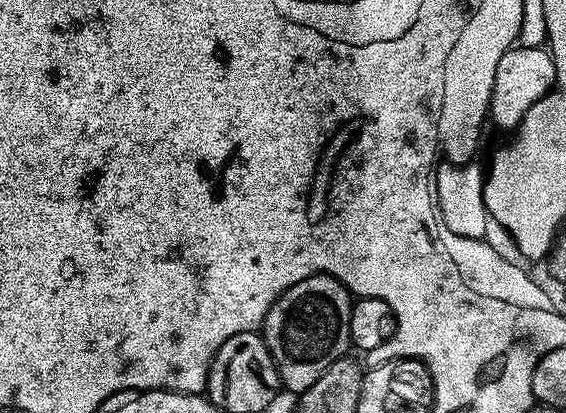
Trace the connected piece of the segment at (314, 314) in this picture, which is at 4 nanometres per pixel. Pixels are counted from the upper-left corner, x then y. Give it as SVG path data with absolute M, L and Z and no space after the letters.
M314 274L286 290L269 308L261 327L261 333L269 352L275 361L279 373L279 381L284 391L292 390L292 395L303 393L309 384L314 384L317 376L329 368L338 358L344 357L351 346L351 333L349 332L349 316L351 315L352 295L346 286L340 284L335 278L327 274Z

